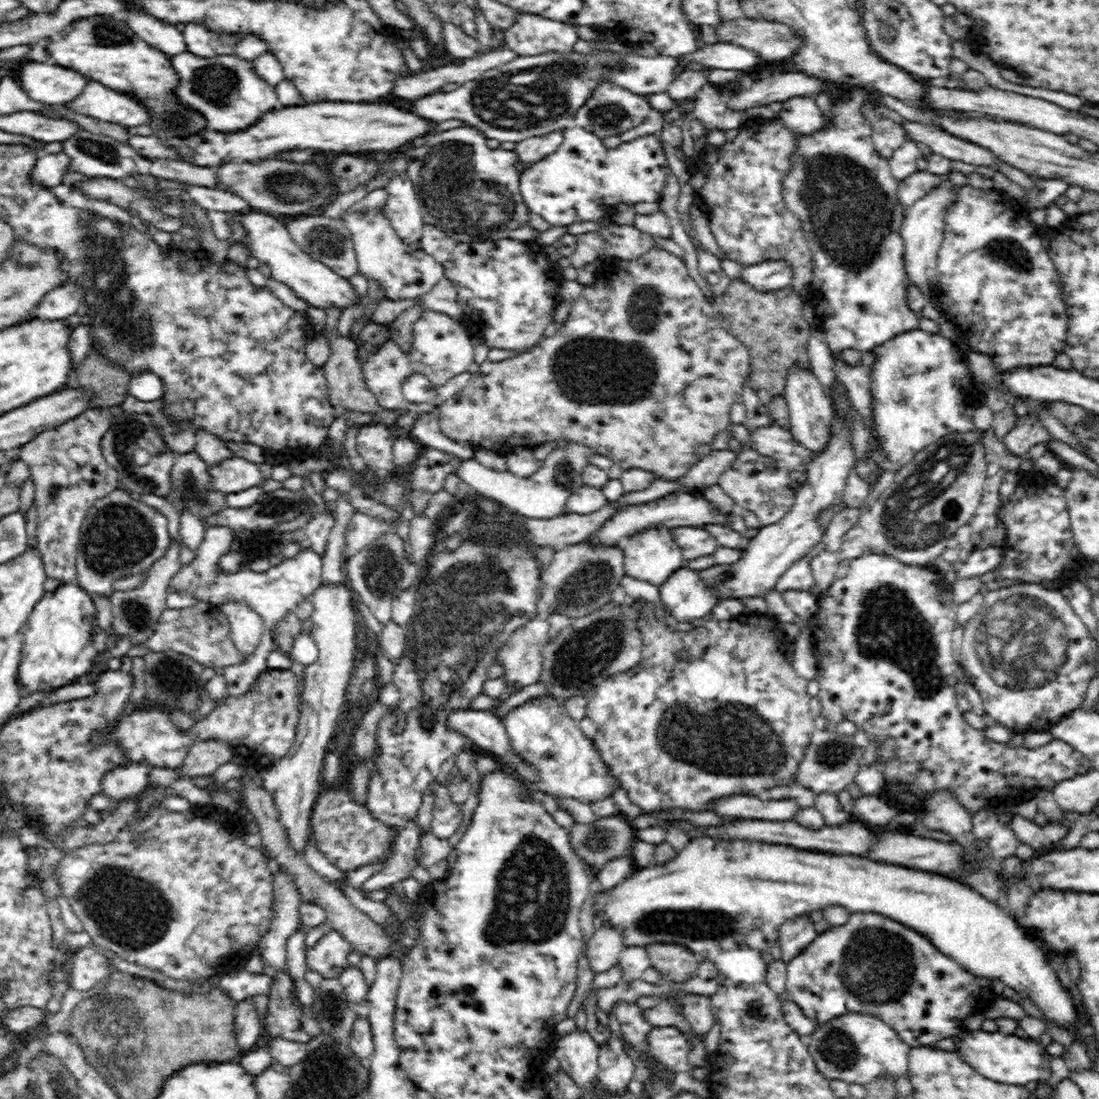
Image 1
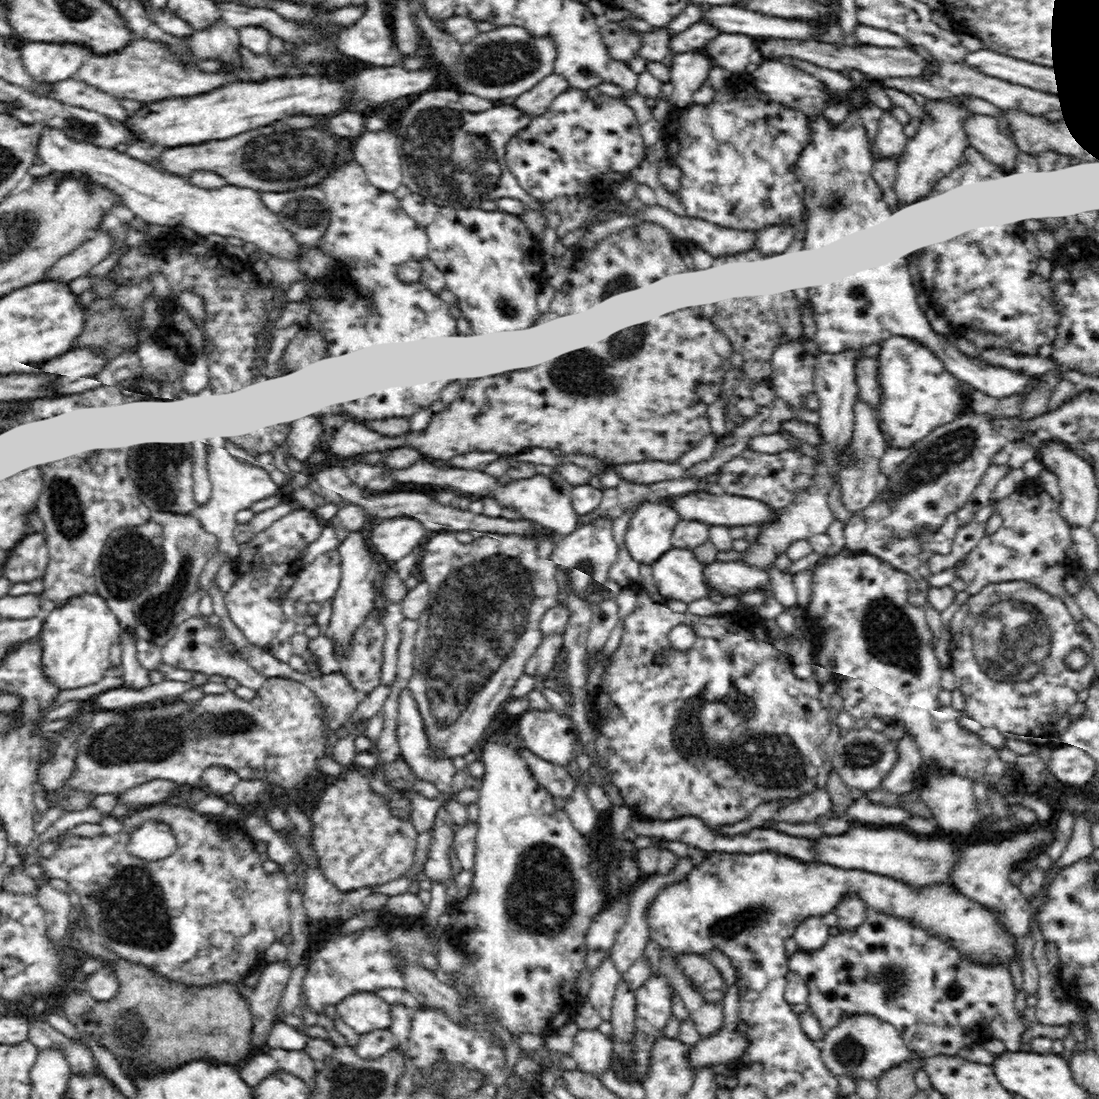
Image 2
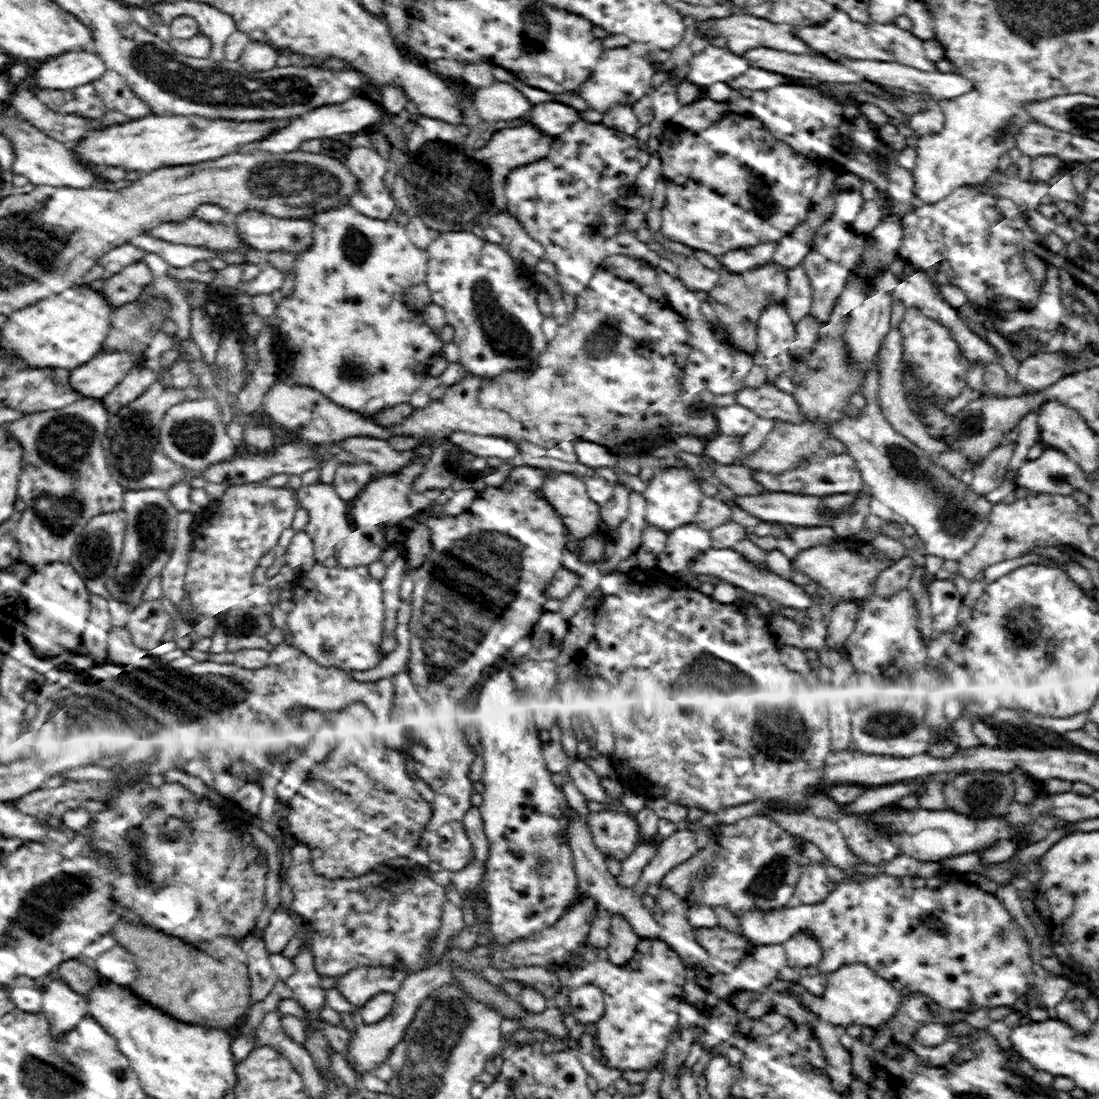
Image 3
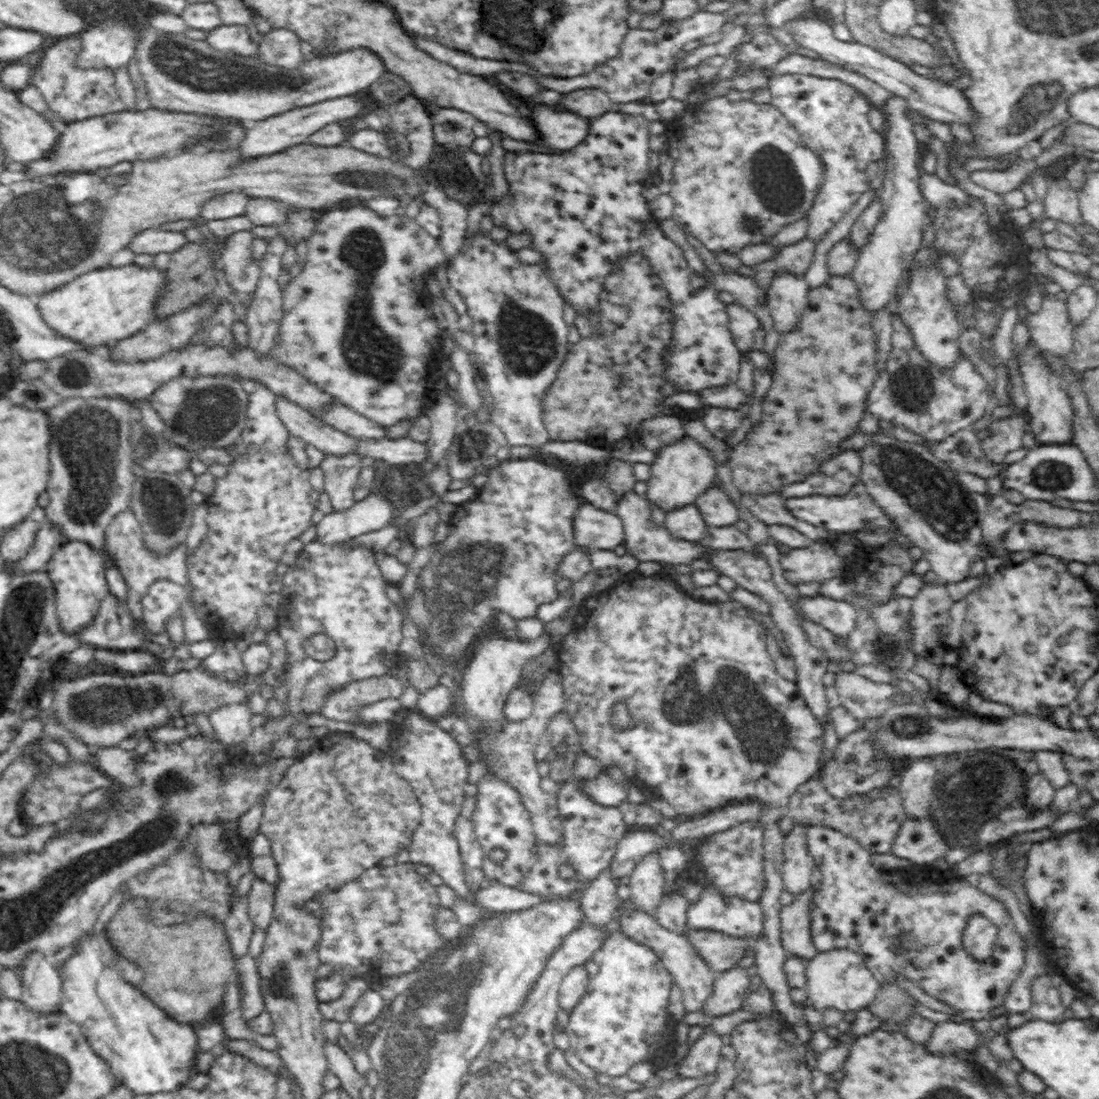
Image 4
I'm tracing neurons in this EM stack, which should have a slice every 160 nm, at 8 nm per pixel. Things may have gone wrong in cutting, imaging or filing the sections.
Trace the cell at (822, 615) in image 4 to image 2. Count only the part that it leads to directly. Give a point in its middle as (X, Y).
(729, 579)

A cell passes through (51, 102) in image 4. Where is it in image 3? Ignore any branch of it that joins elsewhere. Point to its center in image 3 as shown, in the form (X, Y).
(84, 101)

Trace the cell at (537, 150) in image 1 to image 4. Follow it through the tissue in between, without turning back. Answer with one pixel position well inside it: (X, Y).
(588, 103)

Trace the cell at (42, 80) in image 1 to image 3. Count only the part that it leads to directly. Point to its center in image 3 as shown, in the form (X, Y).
(71, 70)

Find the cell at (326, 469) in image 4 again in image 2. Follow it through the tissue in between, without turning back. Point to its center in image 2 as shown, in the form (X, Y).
(354, 601)

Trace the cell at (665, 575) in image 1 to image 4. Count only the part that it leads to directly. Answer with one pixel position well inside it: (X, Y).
(683, 472)

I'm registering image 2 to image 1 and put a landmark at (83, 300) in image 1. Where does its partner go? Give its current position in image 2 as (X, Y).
(68, 279)

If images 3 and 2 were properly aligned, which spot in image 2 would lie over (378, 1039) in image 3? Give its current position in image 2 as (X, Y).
(376, 1066)

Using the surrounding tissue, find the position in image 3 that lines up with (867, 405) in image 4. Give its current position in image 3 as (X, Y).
(871, 400)

